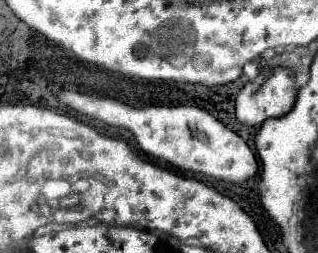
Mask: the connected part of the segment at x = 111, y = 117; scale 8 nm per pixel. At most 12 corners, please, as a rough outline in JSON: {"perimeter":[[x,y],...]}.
{"perimeter":[[61,92],[131,130],[147,154],[233,184],[257,174],[245,140],[197,106],[131,108]]}

